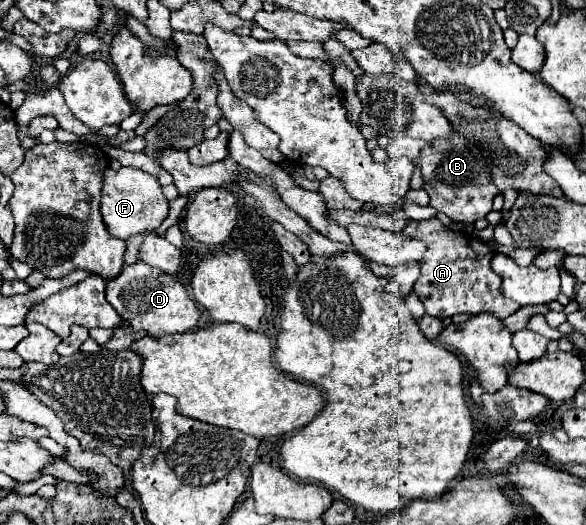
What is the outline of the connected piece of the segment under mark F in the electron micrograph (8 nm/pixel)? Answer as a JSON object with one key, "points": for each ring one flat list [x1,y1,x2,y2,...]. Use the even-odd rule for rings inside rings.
{"points":[[122,167,118,171,106,169,100,213,106,229,112,235,128,239,130,235,136,235,140,231,156,231,168,215,168,199,162,193,162,185,152,175,140,169,134,167]]}

